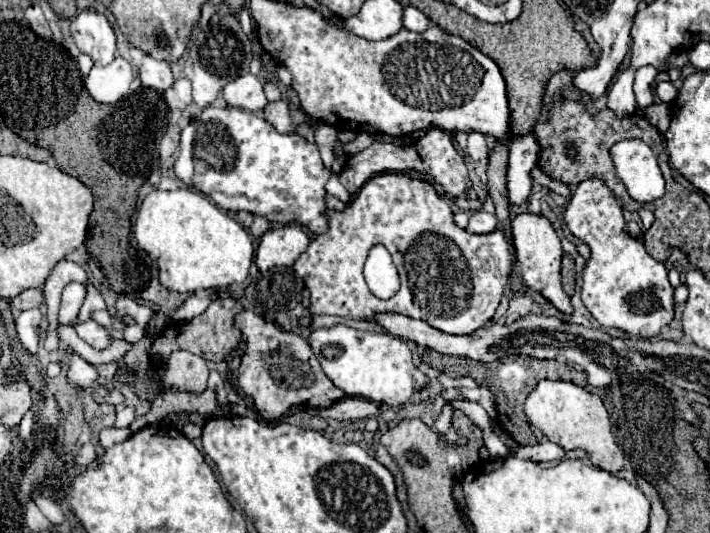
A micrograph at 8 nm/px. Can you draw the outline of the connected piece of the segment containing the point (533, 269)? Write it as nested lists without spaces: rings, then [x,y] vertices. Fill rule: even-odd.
[[[523,213],[519,217],[513,219],[513,245],[515,245],[515,257],[517,257],[517,269],[521,271],[521,277],[525,281],[525,285],[537,293],[541,293],[557,311],[571,315],[573,307],[571,301],[567,297],[567,293],[561,287],[561,241],[555,235],[551,223],[541,217],[541,215],[531,215],[531,213]]]

